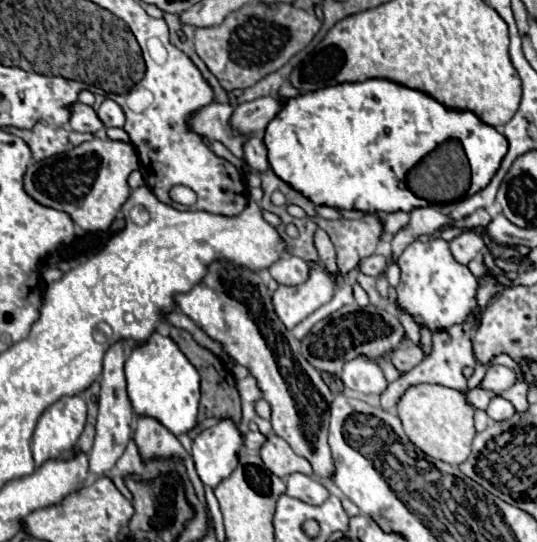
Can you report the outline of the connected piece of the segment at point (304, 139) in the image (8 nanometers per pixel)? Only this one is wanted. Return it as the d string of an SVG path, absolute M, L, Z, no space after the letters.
M368 79L362 83L340 83L312 93L282 101L280 113L268 123L264 145L272 171L292 189L308 197L314 205L338 209L358 209L366 213L394 213L424 207L430 202L416 197L406 187L406 173L428 153L448 139L456 137L462 145L471 168L469 196L488 185L508 151L508 141L494 127L480 121L470 111L450 111L430 95L392 83L388 79Z

